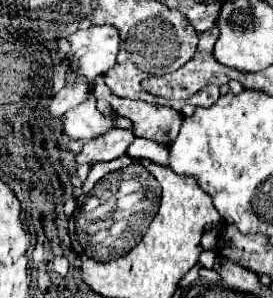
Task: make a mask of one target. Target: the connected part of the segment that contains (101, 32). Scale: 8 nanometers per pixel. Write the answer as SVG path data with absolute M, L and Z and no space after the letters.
M89 26L71 34L69 40L73 62L71 52L67 54L67 58L71 68L81 72L91 84L97 74L107 72L115 64L121 44L119 30L115 30L113 26Z

